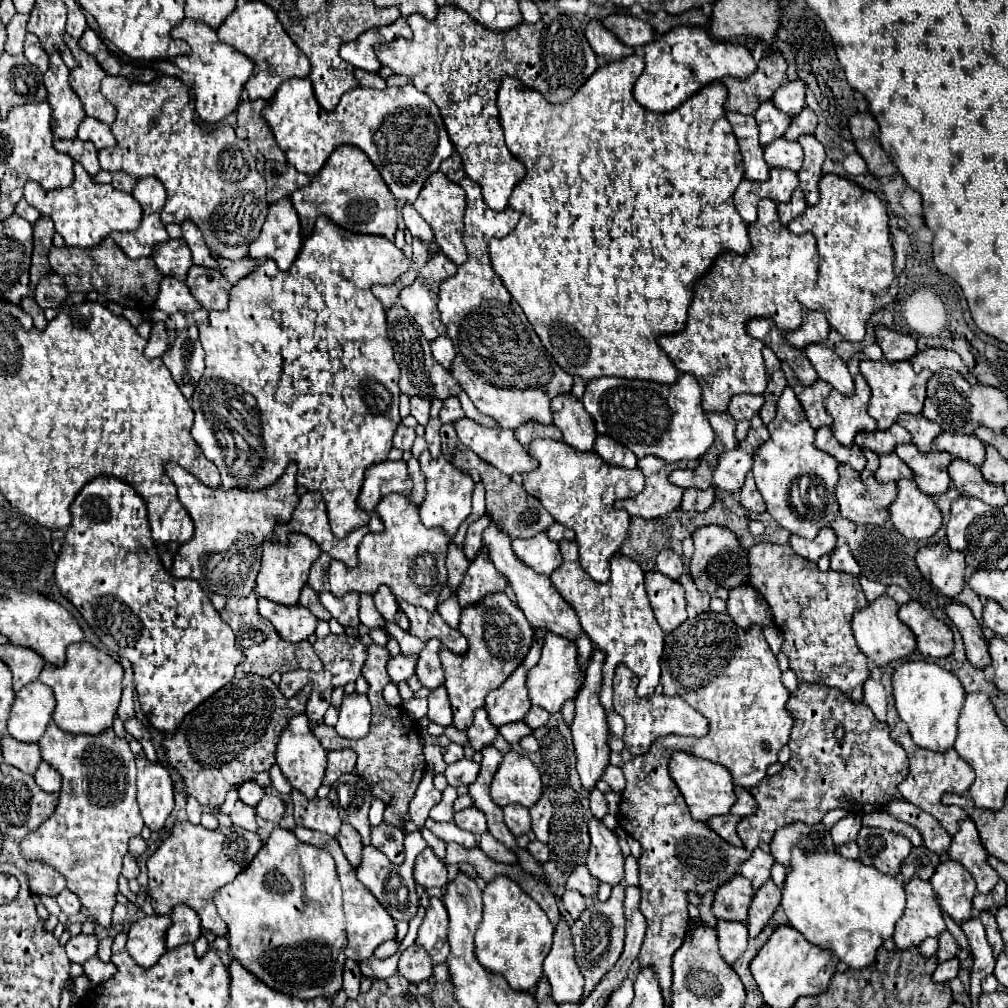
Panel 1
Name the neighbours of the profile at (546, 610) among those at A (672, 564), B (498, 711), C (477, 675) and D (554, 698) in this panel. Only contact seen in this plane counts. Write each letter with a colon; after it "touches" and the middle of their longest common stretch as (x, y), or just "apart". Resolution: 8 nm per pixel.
A: apart
B: touches (541, 628)
C: touches (525, 616)
D: touches (561, 636)

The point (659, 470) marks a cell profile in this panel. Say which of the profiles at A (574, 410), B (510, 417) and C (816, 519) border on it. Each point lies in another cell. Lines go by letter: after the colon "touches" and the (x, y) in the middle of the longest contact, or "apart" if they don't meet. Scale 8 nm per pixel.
A: apart
B: apart
C: apart

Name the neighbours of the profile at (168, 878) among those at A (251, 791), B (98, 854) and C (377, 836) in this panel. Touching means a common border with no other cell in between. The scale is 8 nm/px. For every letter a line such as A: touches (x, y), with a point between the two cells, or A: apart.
A: apart
B: apart
C: apart

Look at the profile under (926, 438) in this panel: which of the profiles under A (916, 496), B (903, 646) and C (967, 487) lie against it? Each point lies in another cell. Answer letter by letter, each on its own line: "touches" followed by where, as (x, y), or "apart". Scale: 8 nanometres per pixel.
A: apart
B: apart
C: apart

